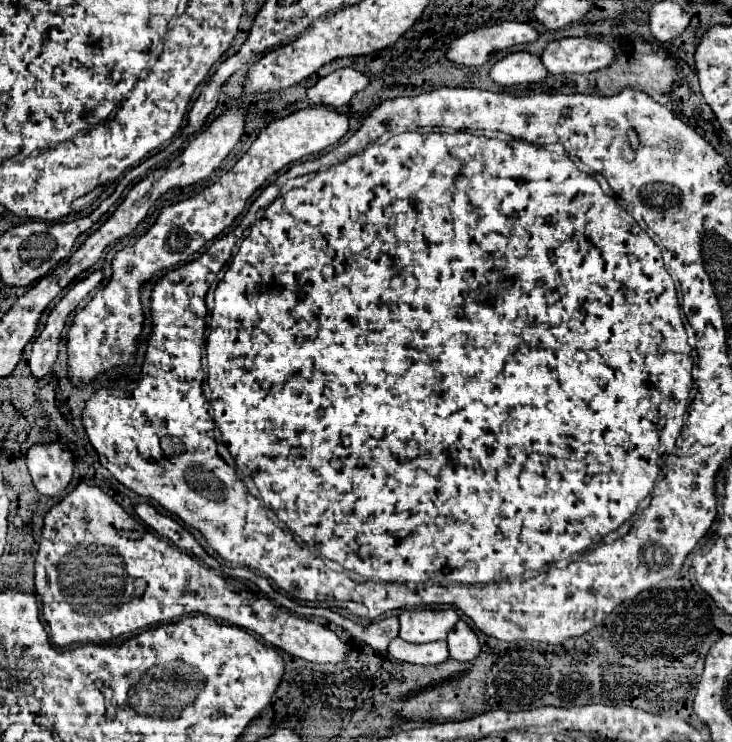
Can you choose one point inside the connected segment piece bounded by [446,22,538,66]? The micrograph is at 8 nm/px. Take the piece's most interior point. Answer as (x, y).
(473, 48)

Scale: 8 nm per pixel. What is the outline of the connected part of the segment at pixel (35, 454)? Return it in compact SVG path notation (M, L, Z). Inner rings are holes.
M36 444L26 454L26 464L34 480L34 488L44 496L58 496L66 490L74 472L74 456L68 446Z

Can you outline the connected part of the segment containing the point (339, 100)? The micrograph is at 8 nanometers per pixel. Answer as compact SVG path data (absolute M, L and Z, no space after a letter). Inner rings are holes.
M340 68L324 78L320 78L312 88L308 88L308 98L312 104L326 104L340 108L356 92L368 84L368 78L354 68Z

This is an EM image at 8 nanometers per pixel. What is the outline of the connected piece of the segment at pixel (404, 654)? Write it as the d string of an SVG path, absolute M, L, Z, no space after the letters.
M394 638L388 646L388 652L402 662L410 664L440 664L448 660L446 642L428 642L428 644L412 644L402 638Z

